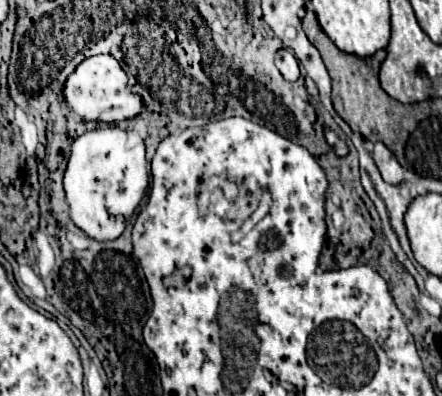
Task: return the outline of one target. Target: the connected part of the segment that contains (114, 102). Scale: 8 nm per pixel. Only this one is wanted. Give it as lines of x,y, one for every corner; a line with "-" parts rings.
96,54
82,60
64,82
64,98
76,118
82,122
116,124
128,118
136,118
144,112
142,96
130,90
128,76
112,54

